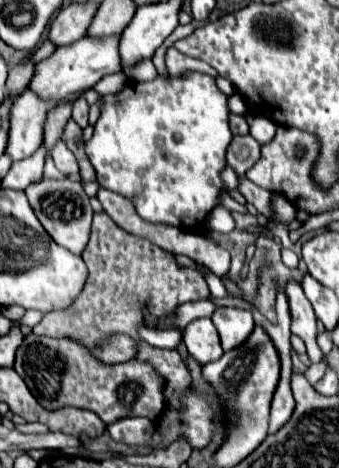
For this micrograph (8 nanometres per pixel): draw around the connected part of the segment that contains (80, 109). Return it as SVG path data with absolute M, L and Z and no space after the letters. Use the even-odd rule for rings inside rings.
M81 96L79 100L75 100L75 104L73 104L73 116L71 116L81 128L85 128L87 126L87 118L89 118L89 104L87 104L87 100Z

